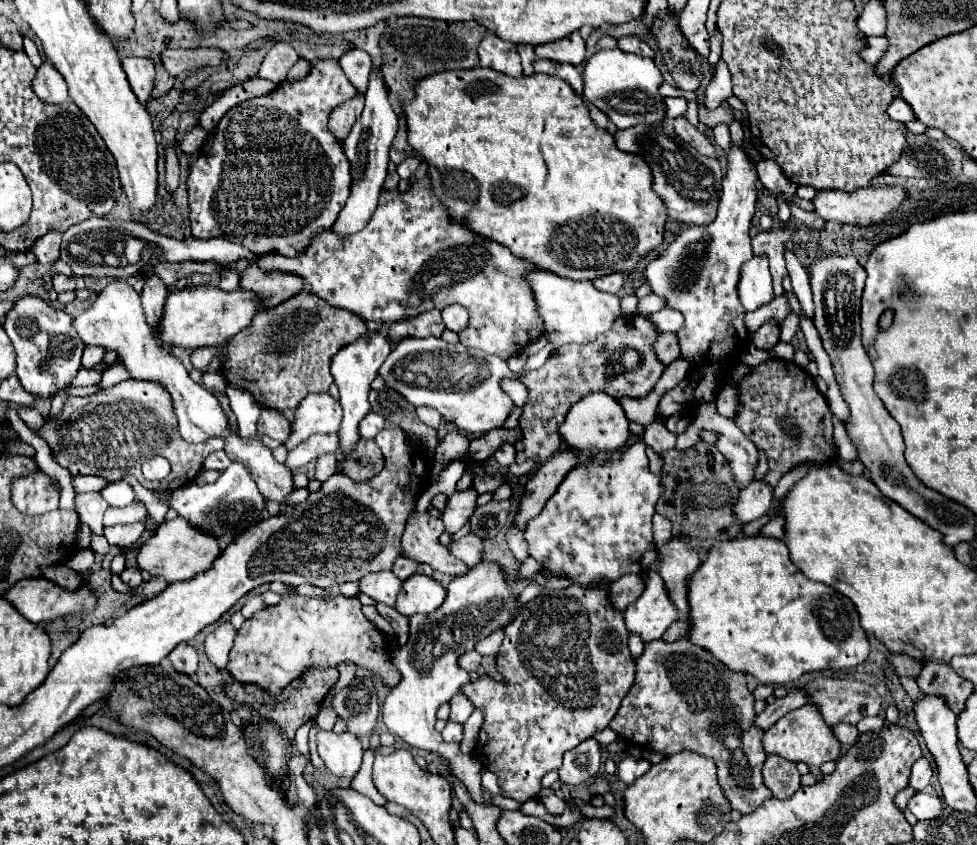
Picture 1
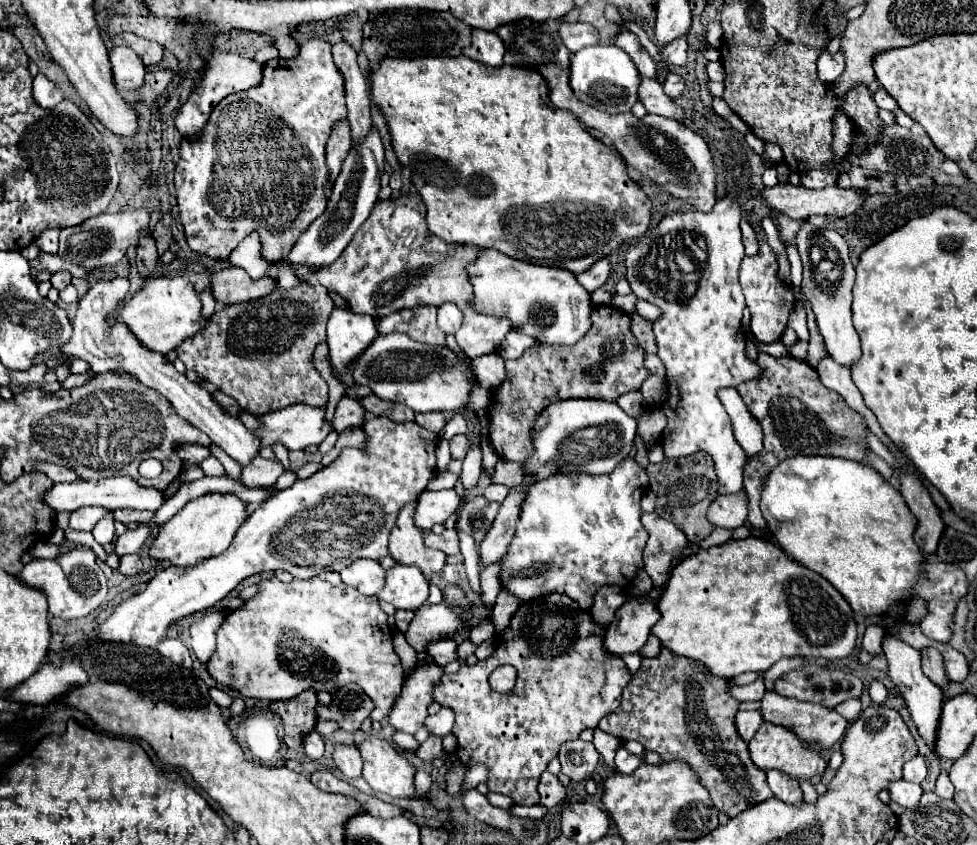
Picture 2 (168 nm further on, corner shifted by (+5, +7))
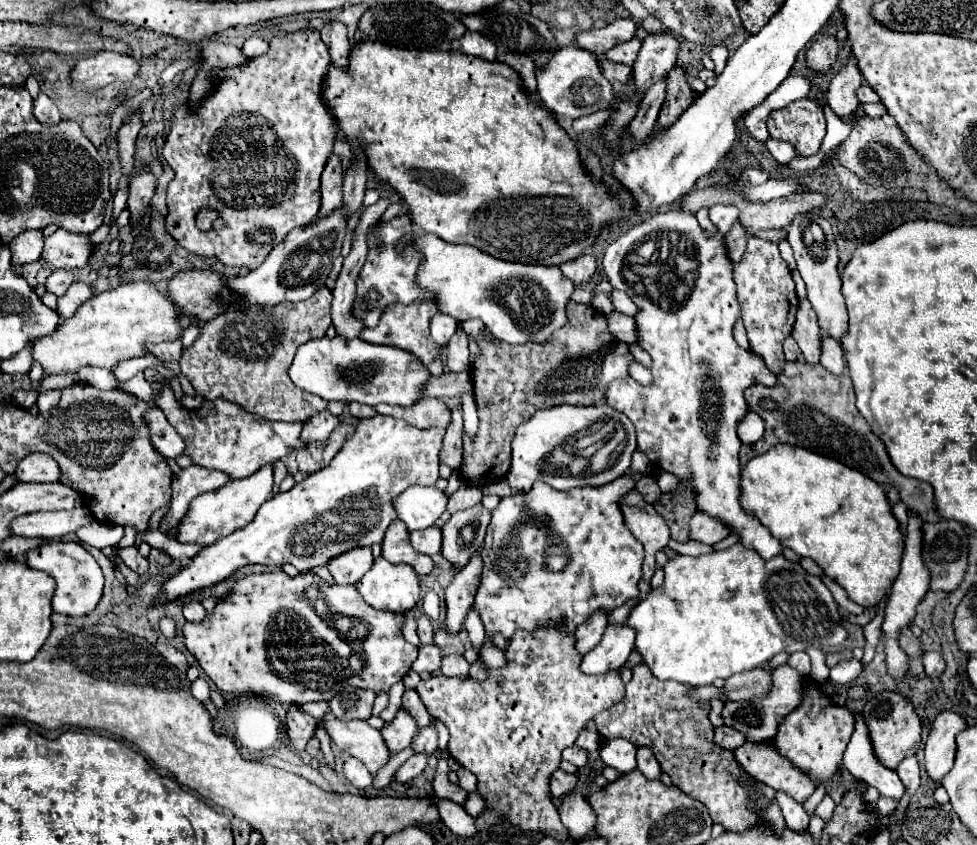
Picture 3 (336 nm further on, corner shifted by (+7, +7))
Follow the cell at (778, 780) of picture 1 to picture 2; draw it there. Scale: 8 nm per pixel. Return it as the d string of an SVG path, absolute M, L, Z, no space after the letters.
M769 772L767 782L769 782L769 788L773 790L775 798L779 798L781 802L793 804L793 806L803 804L803 792L801 792L799 784L795 784L795 780L783 776L783 772Z

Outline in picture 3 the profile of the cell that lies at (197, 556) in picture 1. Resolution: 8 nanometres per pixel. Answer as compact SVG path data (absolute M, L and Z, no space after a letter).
M271 464L259 468L255 474L249 478L241 480L231 480L229 484L221 486L219 490L205 492L201 496L195 496L189 504L187 514L183 516L175 540L181 544L199 544L199 546L209 546L215 544L217 540L237 532L239 528L245 528L261 508L265 500L271 498L271 488L273 488L273 468Z

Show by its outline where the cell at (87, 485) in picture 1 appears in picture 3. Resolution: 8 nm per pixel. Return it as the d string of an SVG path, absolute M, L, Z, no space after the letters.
M33 452L33 456L25 456L15 470L19 482L59 482L61 470L51 456L45 452Z

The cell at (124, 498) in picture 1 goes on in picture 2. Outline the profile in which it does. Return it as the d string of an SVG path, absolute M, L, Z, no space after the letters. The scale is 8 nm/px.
M103 478L103 480L75 480L69 484L53 484L43 496L41 502L47 504L53 512L73 512L83 506L101 506L109 512L119 508L133 508L133 510L151 510L155 512L163 504L163 494L155 492L155 488L139 488L131 478Z

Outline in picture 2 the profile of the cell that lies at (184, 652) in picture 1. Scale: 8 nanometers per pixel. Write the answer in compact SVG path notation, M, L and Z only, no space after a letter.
M167 638L167 640L163 640L163 642L157 646L157 650L159 650L165 658L169 658L171 662L175 662L177 666L191 668L191 654L189 654L189 650L185 648L185 644L183 644L181 640Z

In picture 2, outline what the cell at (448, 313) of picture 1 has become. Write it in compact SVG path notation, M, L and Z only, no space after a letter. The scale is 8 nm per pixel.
M441 304L439 306L439 318L437 318L437 324L439 328L445 332L445 334L455 334L459 328L461 328L461 322L463 322L463 314L461 310L457 308L457 304Z

